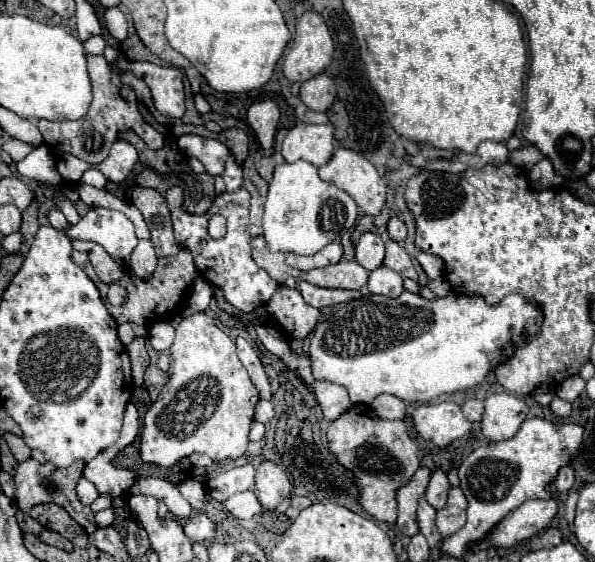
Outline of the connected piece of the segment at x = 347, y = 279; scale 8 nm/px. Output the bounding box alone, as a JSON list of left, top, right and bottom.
[304,259,368,291]

